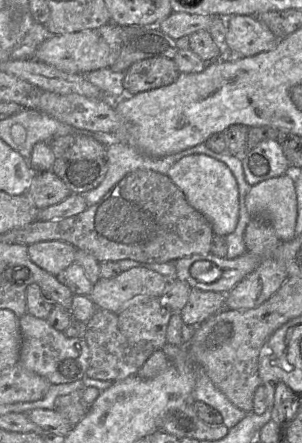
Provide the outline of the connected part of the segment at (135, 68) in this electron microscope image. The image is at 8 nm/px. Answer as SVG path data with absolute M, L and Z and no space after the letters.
M156 56L134 62L124 72L125 94L136 94L173 83L179 69L172 58Z

